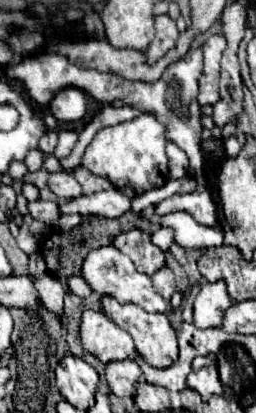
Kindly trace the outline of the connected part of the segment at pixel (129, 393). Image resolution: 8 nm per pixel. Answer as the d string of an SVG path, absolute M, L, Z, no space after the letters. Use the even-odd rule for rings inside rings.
M130 359L114 361L106 365L106 379L108 379L110 391L116 397L134 397L134 389L140 377L142 377L142 369L138 367L138 363Z

